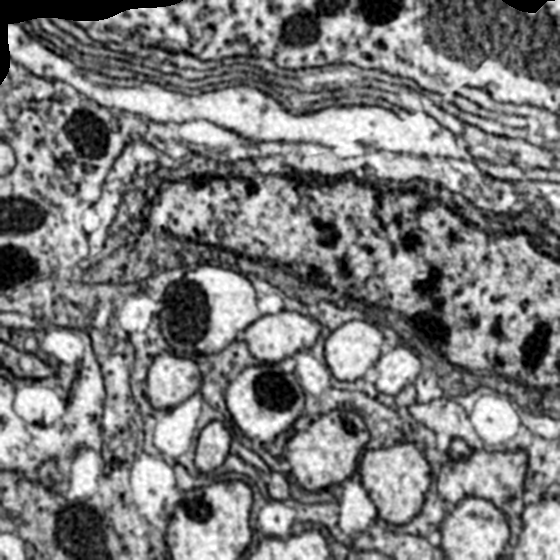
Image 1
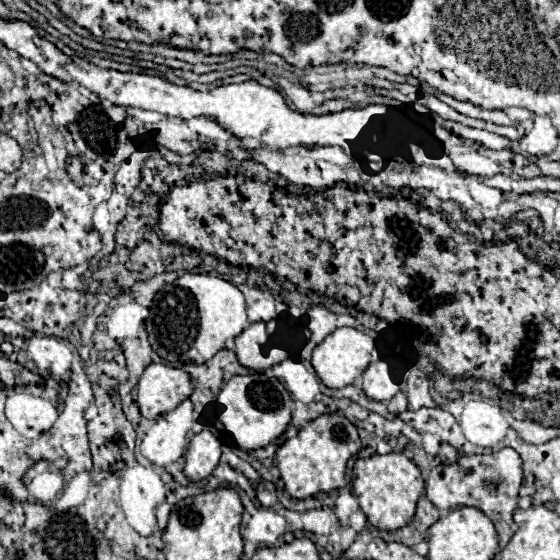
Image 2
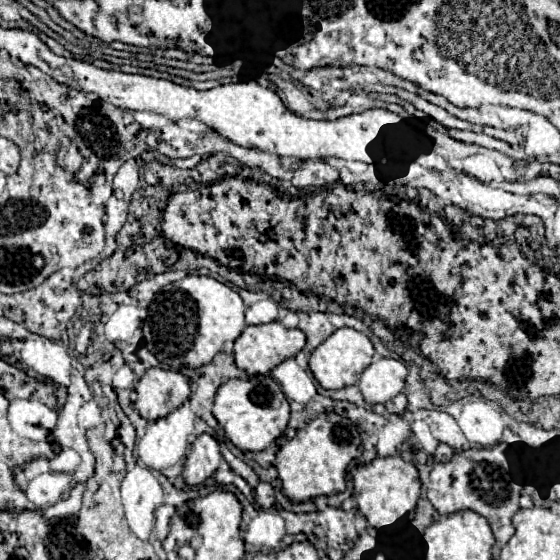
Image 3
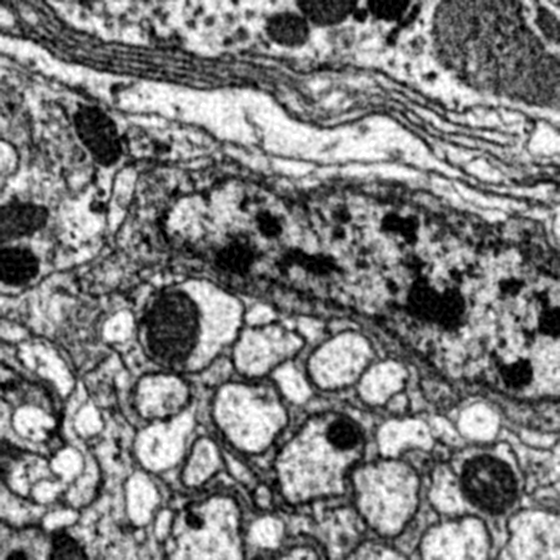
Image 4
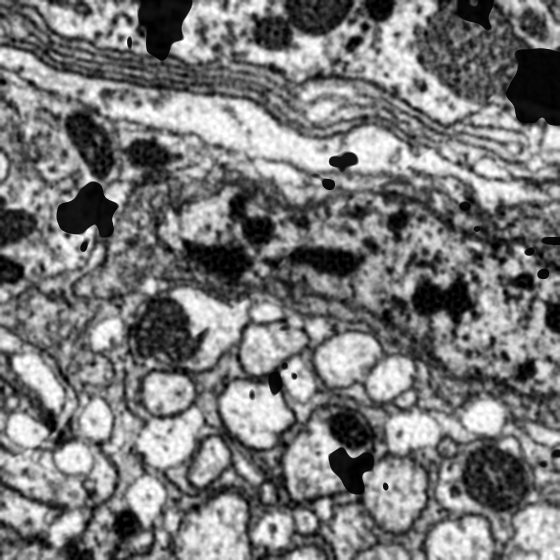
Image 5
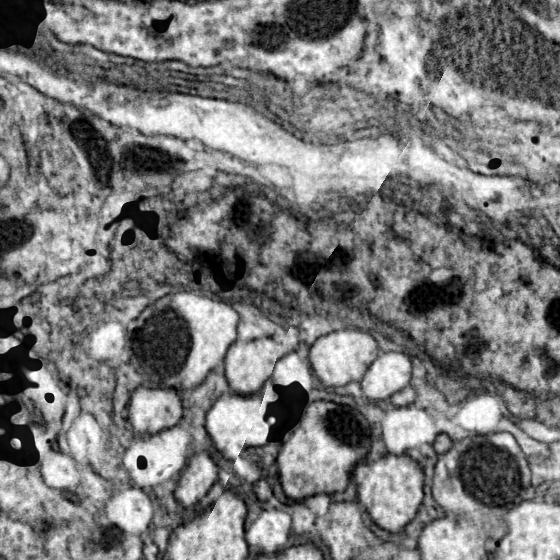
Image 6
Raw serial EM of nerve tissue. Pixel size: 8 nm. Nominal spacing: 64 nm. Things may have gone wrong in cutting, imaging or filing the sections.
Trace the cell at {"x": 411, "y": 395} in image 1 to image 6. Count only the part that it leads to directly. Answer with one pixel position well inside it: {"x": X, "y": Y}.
{"x": 406, "y": 397}

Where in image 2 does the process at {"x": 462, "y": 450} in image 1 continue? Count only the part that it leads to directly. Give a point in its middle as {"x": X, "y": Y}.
{"x": 447, "y": 454}

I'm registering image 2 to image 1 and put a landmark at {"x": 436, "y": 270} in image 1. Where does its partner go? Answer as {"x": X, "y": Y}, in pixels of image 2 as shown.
{"x": 427, "y": 275}

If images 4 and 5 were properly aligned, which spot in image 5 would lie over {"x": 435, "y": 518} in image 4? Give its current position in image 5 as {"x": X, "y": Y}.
{"x": 443, "y": 513}

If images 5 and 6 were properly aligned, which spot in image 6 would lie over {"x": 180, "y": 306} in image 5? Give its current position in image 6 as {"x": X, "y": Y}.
{"x": 183, "y": 310}

